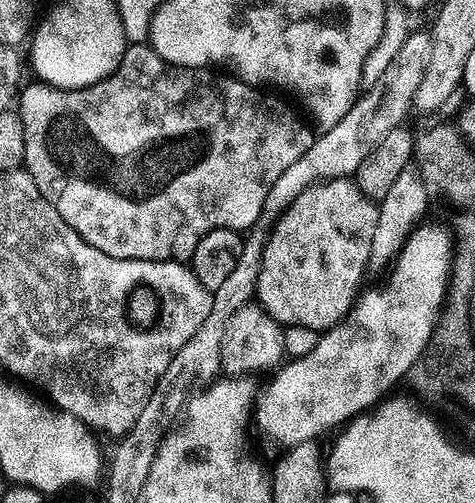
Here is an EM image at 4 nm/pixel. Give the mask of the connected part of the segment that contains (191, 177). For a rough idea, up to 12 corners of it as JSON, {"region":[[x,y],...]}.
{"region":[[130,44],[23,85],[24,169],[83,240],[185,263],[316,139]]}

